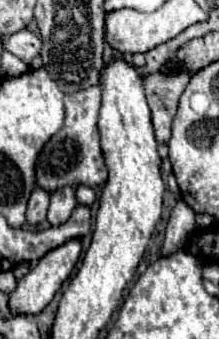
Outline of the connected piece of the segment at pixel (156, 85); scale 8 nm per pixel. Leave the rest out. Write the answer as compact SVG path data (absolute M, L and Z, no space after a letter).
M186 70L172 72L172 74L156 72L156 74L146 76L146 80L144 80L148 104L152 110L152 124L154 124L158 142L170 140L172 118L176 114L180 94L184 92L188 80L190 80L190 74Z

